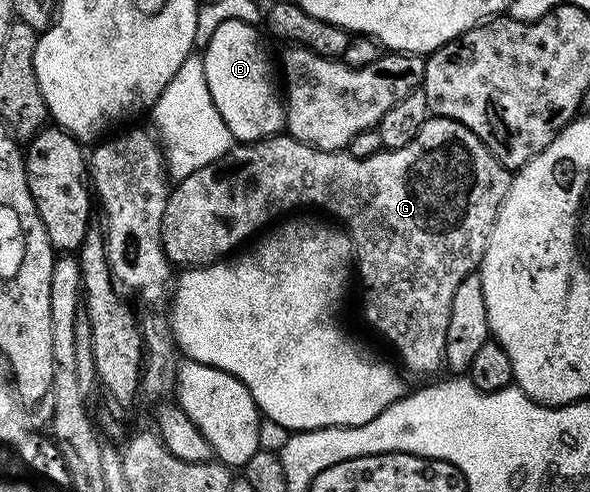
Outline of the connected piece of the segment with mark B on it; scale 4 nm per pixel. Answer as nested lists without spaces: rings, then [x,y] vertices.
[[[227,19],[211,35],[211,39],[203,46],[205,74],[207,75],[207,91],[211,91],[211,99],[215,99],[215,107],[219,107],[219,115],[223,115],[223,123],[233,133],[238,142],[259,141],[262,137],[271,137],[282,132],[285,123],[285,103],[282,90],[279,88],[279,73],[275,61],[269,58],[261,37],[257,34],[256,24]]]

